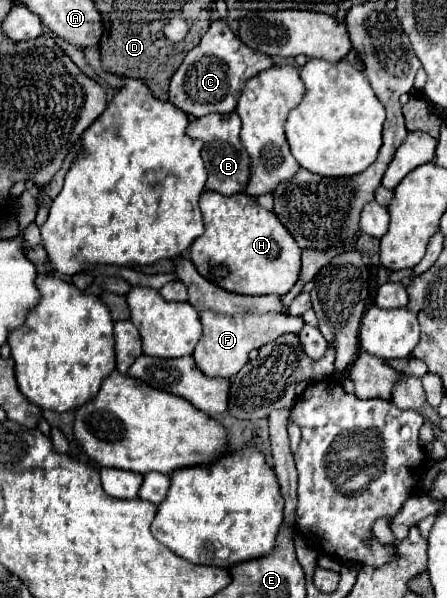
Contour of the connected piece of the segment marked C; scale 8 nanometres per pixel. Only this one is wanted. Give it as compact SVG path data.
M211 21L209 31L201 37L199 45L195 45L185 55L183 63L171 77L169 101L175 107L183 109L189 117L205 117L209 113L233 113L245 81L273 65L275 61L269 55L263 55L243 45L225 21Z

